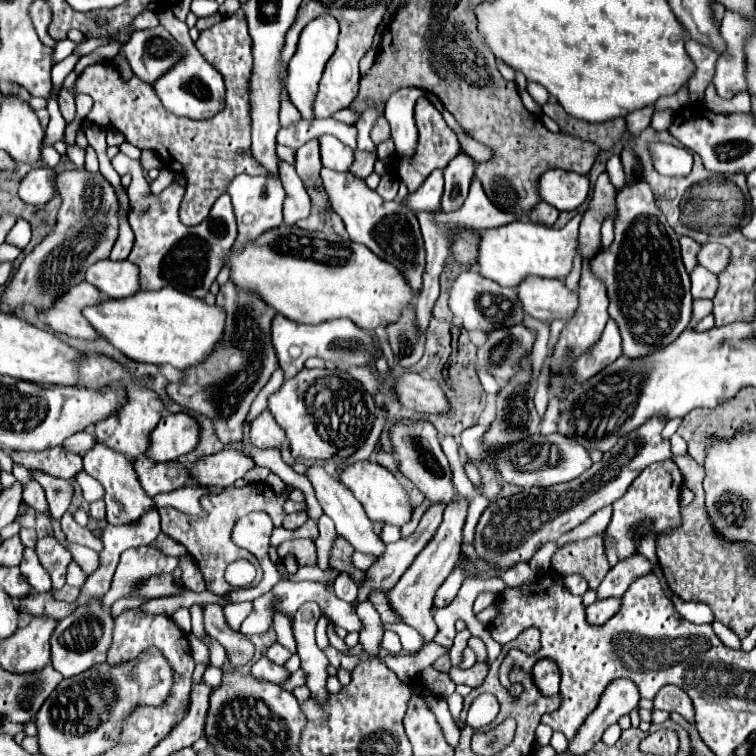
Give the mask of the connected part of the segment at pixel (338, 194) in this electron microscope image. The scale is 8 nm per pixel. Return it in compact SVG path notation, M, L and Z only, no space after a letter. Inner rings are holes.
M322 168L320 178L324 182L332 210L346 224L348 236L354 242L370 248L382 260L396 264L396 268L400 272L404 272L404 276L408 278L410 286L414 290L420 290L422 288L422 274L424 274L424 242L422 242L416 214L406 204L400 204L394 200L384 202L374 190L370 190L366 186L364 180L356 178L350 172L342 174L342 172Z

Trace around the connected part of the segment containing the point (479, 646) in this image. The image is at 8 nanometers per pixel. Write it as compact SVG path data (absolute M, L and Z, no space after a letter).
M472 636L472 638L468 640L468 646L470 646L477 655L477 662L485 662L487 660L487 649L480 638L474 638L474 636Z

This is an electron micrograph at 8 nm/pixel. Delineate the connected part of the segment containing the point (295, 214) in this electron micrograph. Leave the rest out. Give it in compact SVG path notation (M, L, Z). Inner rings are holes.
M280 162L280 180L282 180L284 190L286 190L284 224L294 226L298 220L308 218L308 214L312 212L312 204L310 204L306 188L304 188L300 176L296 174L294 166Z

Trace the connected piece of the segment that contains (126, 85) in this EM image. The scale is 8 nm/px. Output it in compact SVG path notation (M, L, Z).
M236 10L232 16L224 16L218 24L200 32L196 48L206 60L210 60L214 68L218 68L226 84L226 108L204 122L172 116L172 112L160 104L160 98L156 92L152 92L150 84L142 82L138 76L122 80L120 72L112 64L92 64L84 68L74 86L78 94L90 94L94 100L88 120L104 128L112 126L120 130L126 140L140 150L154 150L173 171L186 178L186 194L180 204L180 220L186 226L200 224L208 216L212 204L228 190L228 184L238 174L268 174L250 152L252 40L244 10Z

